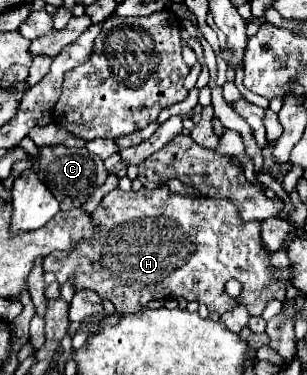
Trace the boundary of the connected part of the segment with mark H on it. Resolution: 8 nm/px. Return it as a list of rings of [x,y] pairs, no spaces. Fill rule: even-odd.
[[[120,187],[112,189],[98,209],[92,213],[94,223],[100,231],[84,241],[78,249],[68,253],[50,253],[42,267],[46,273],[54,273],[58,283],[72,283],[76,291],[96,291],[102,299],[110,299],[116,305],[118,313],[136,313],[138,305],[146,305],[152,299],[168,299],[168,297],[184,297],[188,301],[196,301],[206,305],[212,313],[226,313],[236,303],[244,303],[250,315],[262,315],[268,301],[284,301],[286,299],[286,279],[272,277],[272,251],[264,247],[260,237],[260,221],[244,221],[238,213],[238,207],[230,199],[194,199],[182,197],[166,187],[140,191],[122,191]],[[228,279],[238,279],[242,283],[242,293],[238,299],[232,299],[224,291],[224,283]]]

